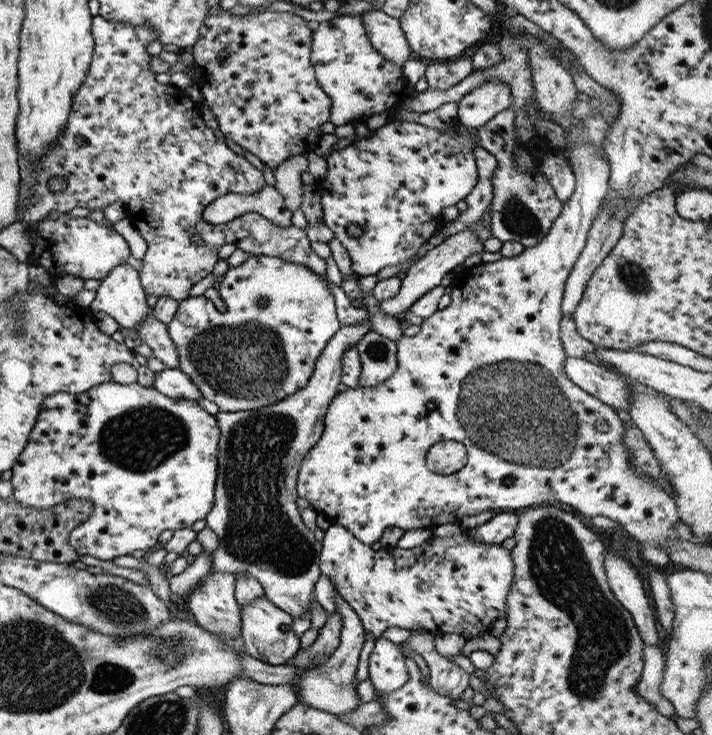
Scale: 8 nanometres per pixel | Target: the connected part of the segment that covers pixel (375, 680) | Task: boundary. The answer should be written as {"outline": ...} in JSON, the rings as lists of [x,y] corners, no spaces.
{"outline":[[[382,636],[375,639],[368,656],[367,680],[377,694],[393,692],[401,687],[409,676],[405,669],[404,656],[396,644]]]}

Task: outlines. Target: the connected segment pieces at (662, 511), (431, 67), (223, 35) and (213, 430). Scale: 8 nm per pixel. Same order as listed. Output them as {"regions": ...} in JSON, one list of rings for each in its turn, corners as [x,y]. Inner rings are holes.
{"regions":[[[[575,139],[570,146],[570,167],[574,174],[574,190],[567,202],[563,202],[559,214],[551,223],[547,234],[536,245],[524,247],[521,253],[514,257],[500,257],[493,262],[464,267],[462,266],[452,276],[448,287],[450,303],[441,310],[436,310],[431,316],[423,319],[419,331],[414,336],[401,336],[396,345],[396,369],[393,374],[381,384],[375,386],[356,386],[338,392],[328,404],[323,419],[323,428],[318,442],[312,446],[303,457],[298,468],[296,493],[299,498],[305,498],[315,513],[324,514],[332,523],[342,526],[358,542],[371,548],[388,526],[397,527],[404,531],[434,528],[443,523],[459,523],[463,517],[491,510],[513,510],[525,506],[567,504],[585,516],[605,516],[617,522],[623,532],[627,533],[637,543],[652,547],[667,547],[669,540],[677,538],[676,526],[680,518],[672,497],[667,496],[662,488],[644,472],[636,472],[630,464],[628,450],[623,446],[623,422],[617,417],[617,412],[603,404],[598,398],[592,397],[577,385],[573,384],[564,373],[563,361],[566,359],[560,342],[559,321],[562,317],[560,302],[564,282],[571,267],[584,247],[591,221],[597,216],[603,197],[607,195],[609,163],[603,153],[596,151],[587,141]],[[441,440],[455,440],[463,443],[466,448],[466,463],[453,474],[442,475],[430,472],[425,464],[427,449]]],[[[457,58],[451,61],[426,63],[423,77],[427,82],[427,89],[447,90],[461,82],[471,73],[471,58]]],[[[220,9],[216,14],[207,15],[198,30],[198,37],[192,44],[193,66],[195,73],[198,76],[197,84],[199,91],[203,96],[203,104],[207,105],[213,117],[217,121],[217,133],[231,142],[235,142],[243,150],[256,156],[261,162],[264,162],[267,167],[275,168],[285,159],[295,155],[310,154],[316,148],[317,142],[322,136],[321,125],[328,122],[330,114],[330,100],[319,88],[313,66],[309,62],[309,53],[311,53],[311,37],[312,31],[307,27],[306,21],[293,12],[269,12],[247,14],[247,15],[231,15],[227,11]]],[[[102,382],[90,386],[79,394],[55,393],[43,397],[38,415],[29,433],[27,444],[19,453],[15,464],[10,468],[12,475],[8,480],[12,486],[12,498],[21,506],[49,508],[71,499],[87,499],[92,502],[92,511],[84,521],[73,528],[67,536],[67,544],[77,555],[88,555],[99,560],[113,560],[122,555],[131,555],[135,550],[147,550],[158,542],[157,537],[163,530],[189,528],[195,520],[203,520],[213,506],[214,484],[217,478],[216,446],[219,429],[215,417],[197,405],[196,401],[173,399],[159,394],[154,387],[139,386],[139,383],[121,385],[116,382]]]]}

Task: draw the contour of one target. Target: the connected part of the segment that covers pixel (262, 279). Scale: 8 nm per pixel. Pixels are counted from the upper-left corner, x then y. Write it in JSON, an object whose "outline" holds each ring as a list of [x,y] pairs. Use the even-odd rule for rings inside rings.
{"outline":[[[251,255],[239,266],[228,268],[222,276],[218,278],[216,287],[220,302],[225,306],[223,312],[219,312],[213,305],[213,302],[204,295],[189,296],[178,301],[178,307],[171,322],[166,324],[167,336],[169,336],[169,339],[172,341],[177,351],[177,368],[188,376],[188,379],[197,387],[197,390],[199,390],[200,396],[213,402],[221,412],[239,412],[241,410],[255,410],[269,406],[270,404],[275,404],[283,400],[286,396],[291,396],[294,392],[297,392],[298,389],[303,388],[313,372],[317,357],[321,354],[321,351],[325,348],[329,339],[335,335],[335,332],[337,332],[337,329],[341,325],[337,320],[334,298],[327,288],[326,281],[320,276],[317,276],[314,272],[311,272],[308,268],[293,262],[285,262],[277,256]]]}

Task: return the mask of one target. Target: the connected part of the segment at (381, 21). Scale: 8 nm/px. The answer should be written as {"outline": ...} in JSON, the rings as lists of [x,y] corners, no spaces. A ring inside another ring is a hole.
{"outline":[[[381,10],[365,11],[361,16],[362,25],[372,48],[387,62],[403,68],[413,54],[405,40],[396,18],[387,16]]]}

